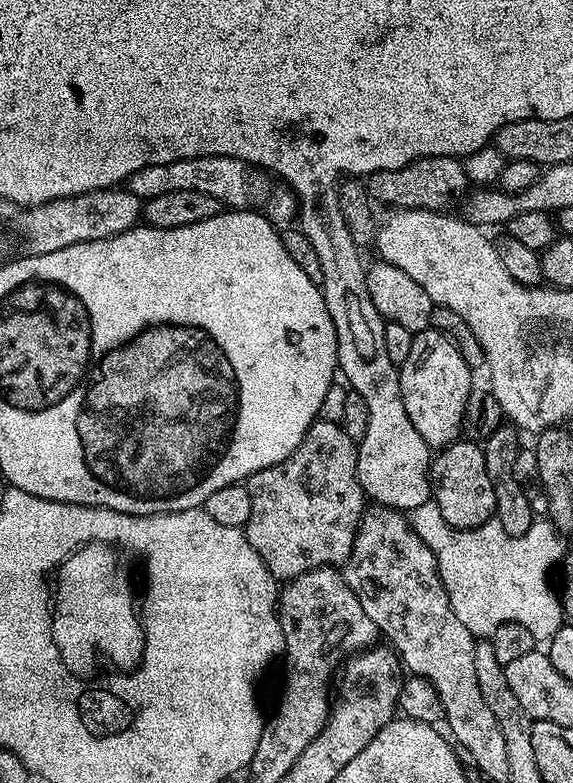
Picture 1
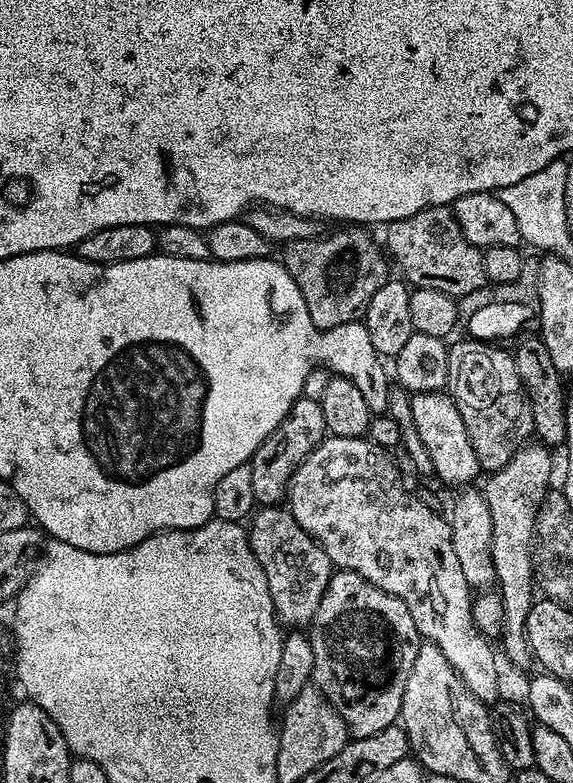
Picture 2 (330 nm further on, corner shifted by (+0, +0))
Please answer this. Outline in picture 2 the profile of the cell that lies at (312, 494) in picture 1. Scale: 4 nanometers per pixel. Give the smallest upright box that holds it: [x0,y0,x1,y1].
[251,396,329,506]

